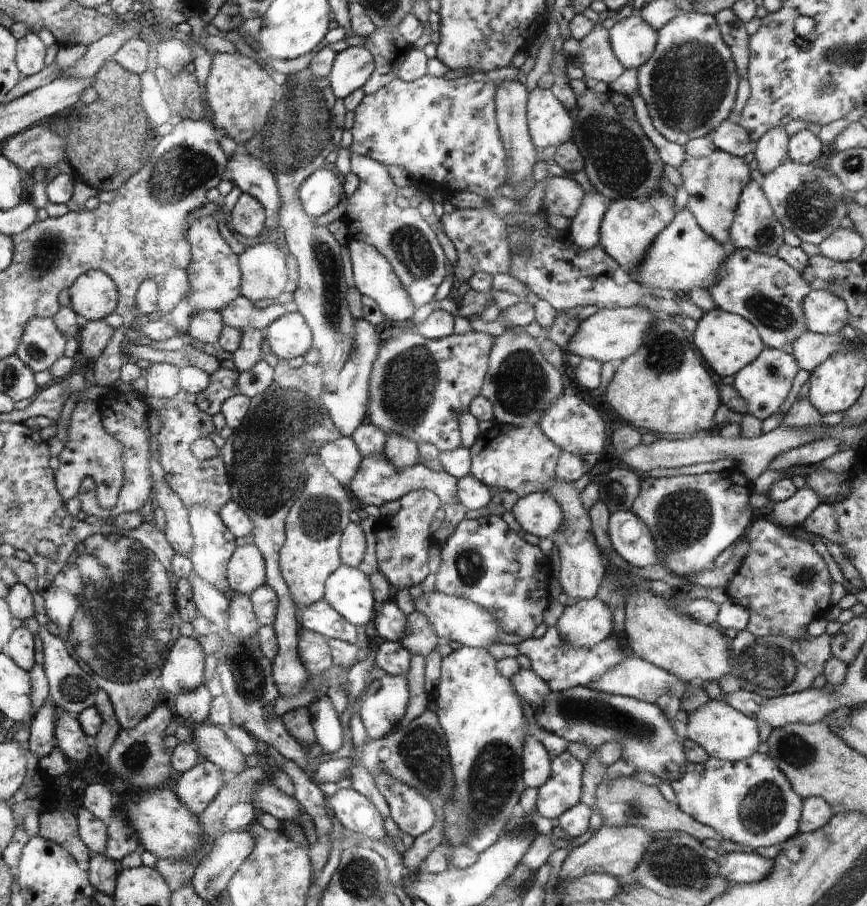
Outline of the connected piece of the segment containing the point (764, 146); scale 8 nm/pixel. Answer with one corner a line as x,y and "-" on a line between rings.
775,127
766,132
758,141
756,148
756,158
753,163
757,176
762,176
773,172
789,159
787,145
789,136
784,128

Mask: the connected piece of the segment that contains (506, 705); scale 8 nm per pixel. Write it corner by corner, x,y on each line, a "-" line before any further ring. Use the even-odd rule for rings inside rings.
465,645
458,650
453,650
452,654
442,658
442,674
439,679
438,686
435,687
432,697
434,702
438,706
436,710
437,718
440,720
442,731
447,739
447,747
450,756
452,756
452,766
455,774
455,800
449,805
447,809
447,823
450,822
450,826
447,829
444,838
451,839
452,846
465,845
471,850
474,850
478,855
485,853
487,849
494,846
502,836
504,835
506,824
512,817
514,812
514,806
518,803
518,794
524,790
524,784
522,784
522,748
524,748
524,710
522,710
522,702
518,698
518,694
511,683
511,680
506,680
502,674
498,674
496,670
496,660
488,654
488,650
479,647
466,647

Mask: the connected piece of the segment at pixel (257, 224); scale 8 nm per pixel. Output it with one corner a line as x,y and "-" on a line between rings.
243,193
232,212
230,224
244,238
256,238
265,227
265,210
256,198

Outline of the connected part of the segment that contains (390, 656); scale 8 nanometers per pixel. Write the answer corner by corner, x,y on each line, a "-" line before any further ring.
385,641
374,655
376,656
375,669
380,670
382,674
407,675
411,655
401,642

